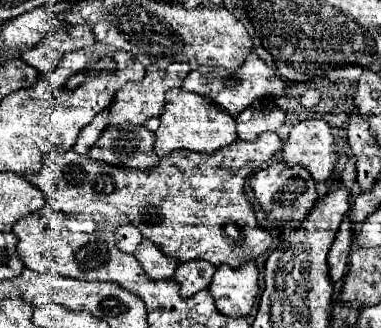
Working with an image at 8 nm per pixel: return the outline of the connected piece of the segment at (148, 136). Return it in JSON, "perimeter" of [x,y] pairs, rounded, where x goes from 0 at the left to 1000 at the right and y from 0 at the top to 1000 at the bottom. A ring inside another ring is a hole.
{"perimeter":[[[286,384],[244,439],[234,476],[297,506],[386,518],[417,494],[417,476],[402,463],[402,439],[407,409],[375,384],[344,384],[339,396]]]}

